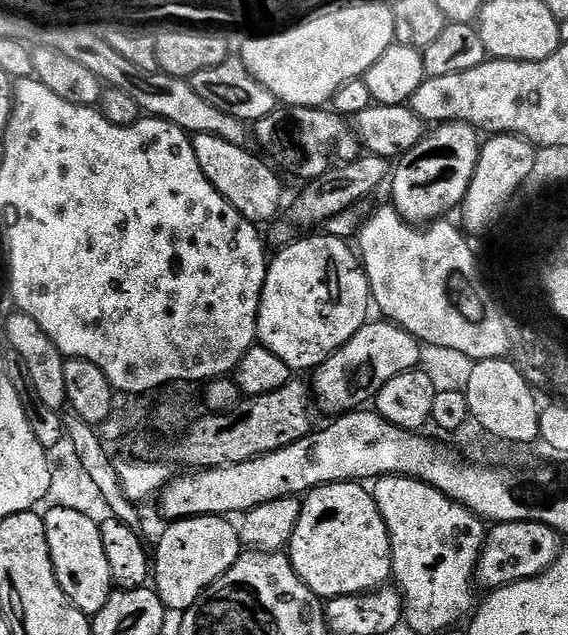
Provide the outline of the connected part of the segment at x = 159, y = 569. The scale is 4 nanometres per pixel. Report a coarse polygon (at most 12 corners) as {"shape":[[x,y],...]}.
{"shape":[[226,516],[171,521],[152,586],[185,612],[244,553]]}

